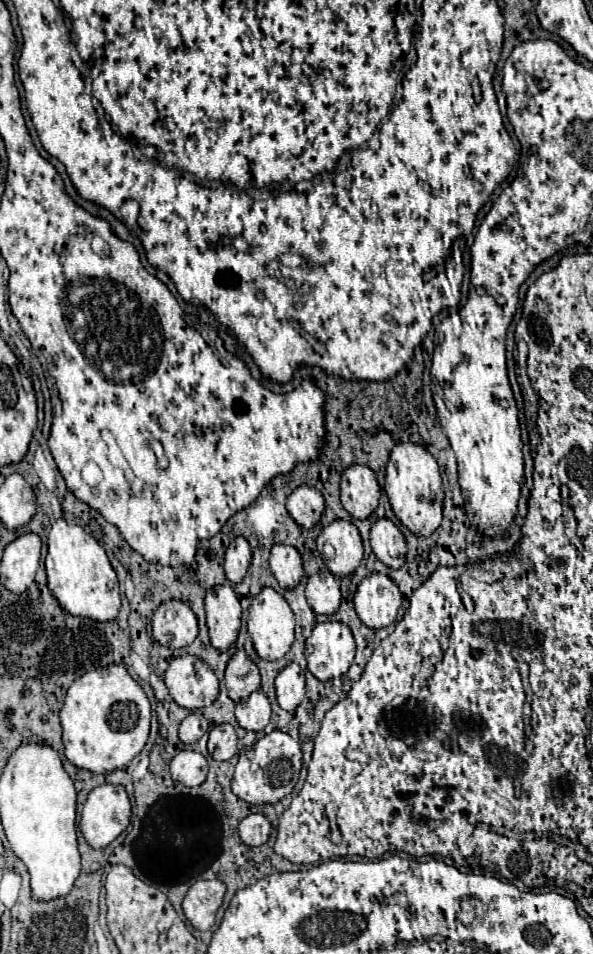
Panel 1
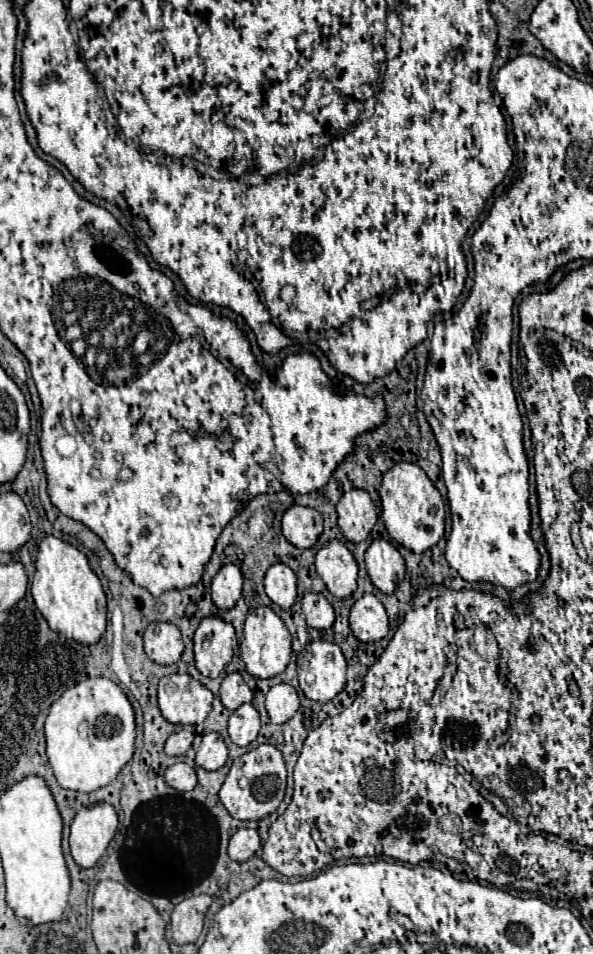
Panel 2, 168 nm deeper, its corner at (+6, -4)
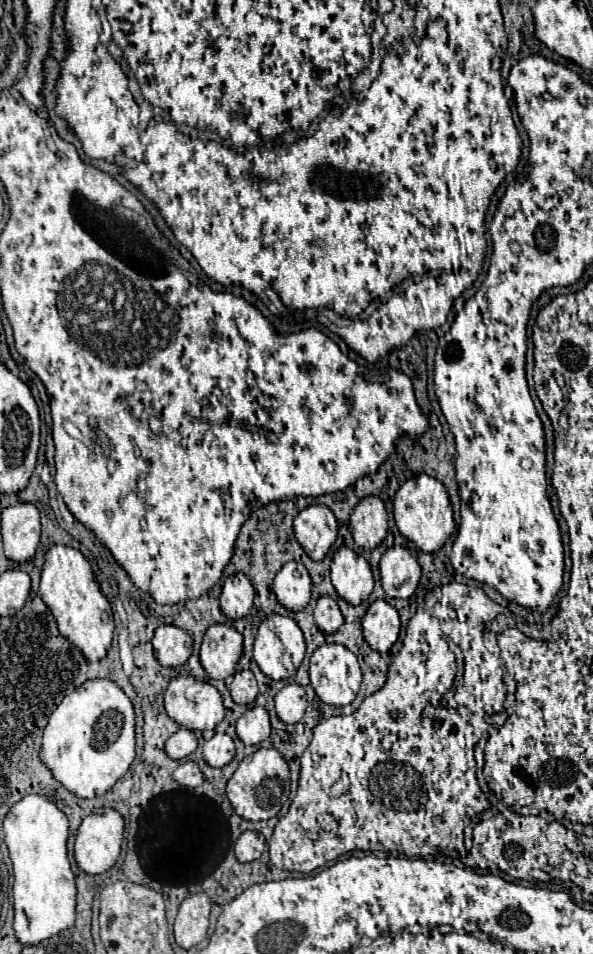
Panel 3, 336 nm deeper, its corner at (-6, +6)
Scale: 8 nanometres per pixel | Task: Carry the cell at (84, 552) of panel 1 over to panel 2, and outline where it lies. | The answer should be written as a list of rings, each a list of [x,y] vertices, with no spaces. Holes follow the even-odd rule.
[[[49,535],[39,543],[35,569],[37,571],[31,583],[31,595],[49,627],[75,641],[89,645],[97,643],[107,625],[107,601],[103,585],[91,569],[87,555],[71,543]]]

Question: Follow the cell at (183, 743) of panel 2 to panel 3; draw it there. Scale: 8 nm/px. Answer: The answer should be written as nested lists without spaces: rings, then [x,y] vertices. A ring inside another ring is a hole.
[[[179,729],[177,733],[173,733],[167,743],[165,743],[165,753],[169,759],[185,759],[187,755],[191,755],[197,749],[197,737],[193,731],[189,729]]]

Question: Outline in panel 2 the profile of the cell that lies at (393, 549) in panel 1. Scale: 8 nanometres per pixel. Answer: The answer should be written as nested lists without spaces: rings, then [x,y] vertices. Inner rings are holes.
[[[373,539],[365,553],[365,565],[373,585],[383,593],[393,593],[393,589],[405,577],[403,555],[385,539]]]

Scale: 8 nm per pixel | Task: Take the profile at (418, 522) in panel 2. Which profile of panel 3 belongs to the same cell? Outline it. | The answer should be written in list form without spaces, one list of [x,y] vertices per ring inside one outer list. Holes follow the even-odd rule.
[[[417,475],[405,481],[393,499],[393,509],[395,509],[395,523],[399,533],[407,541],[413,541],[423,553],[439,551],[455,529],[453,509],[451,509],[447,491],[443,483],[439,483],[429,475]]]

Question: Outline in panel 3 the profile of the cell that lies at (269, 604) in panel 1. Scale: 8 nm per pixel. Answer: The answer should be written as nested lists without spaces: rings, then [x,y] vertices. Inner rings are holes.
[[[269,615],[261,621],[257,637],[255,637],[255,651],[253,657],[259,665],[259,669],[273,681],[281,681],[281,679],[289,679],[297,673],[303,657],[305,657],[305,639],[303,633],[299,629],[299,625],[291,619],[291,617],[283,617],[283,615]]]

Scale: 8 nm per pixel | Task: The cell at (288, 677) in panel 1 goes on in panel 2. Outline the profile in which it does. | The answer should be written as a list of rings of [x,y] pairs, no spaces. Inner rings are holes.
[[[287,683],[273,685],[267,693],[265,707],[267,707],[271,723],[281,725],[287,719],[291,719],[295,715],[295,711],[299,709],[299,695],[293,685],[287,685]]]

